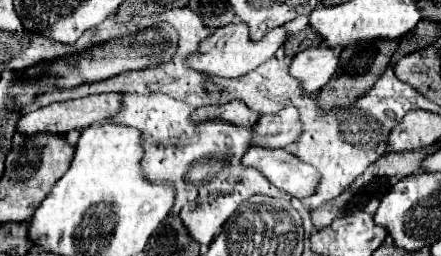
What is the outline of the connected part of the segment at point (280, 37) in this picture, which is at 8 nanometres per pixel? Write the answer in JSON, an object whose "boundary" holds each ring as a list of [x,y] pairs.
{"boundary":[[[230,23],[220,29],[216,29],[212,35],[200,41],[198,51],[190,53],[186,57],[186,65],[202,75],[216,75],[216,77],[242,77],[250,71],[254,71],[258,65],[268,61],[276,49],[286,41],[286,33],[282,27],[272,29],[266,33],[260,41],[250,41],[248,39],[248,29],[242,23]]]}

